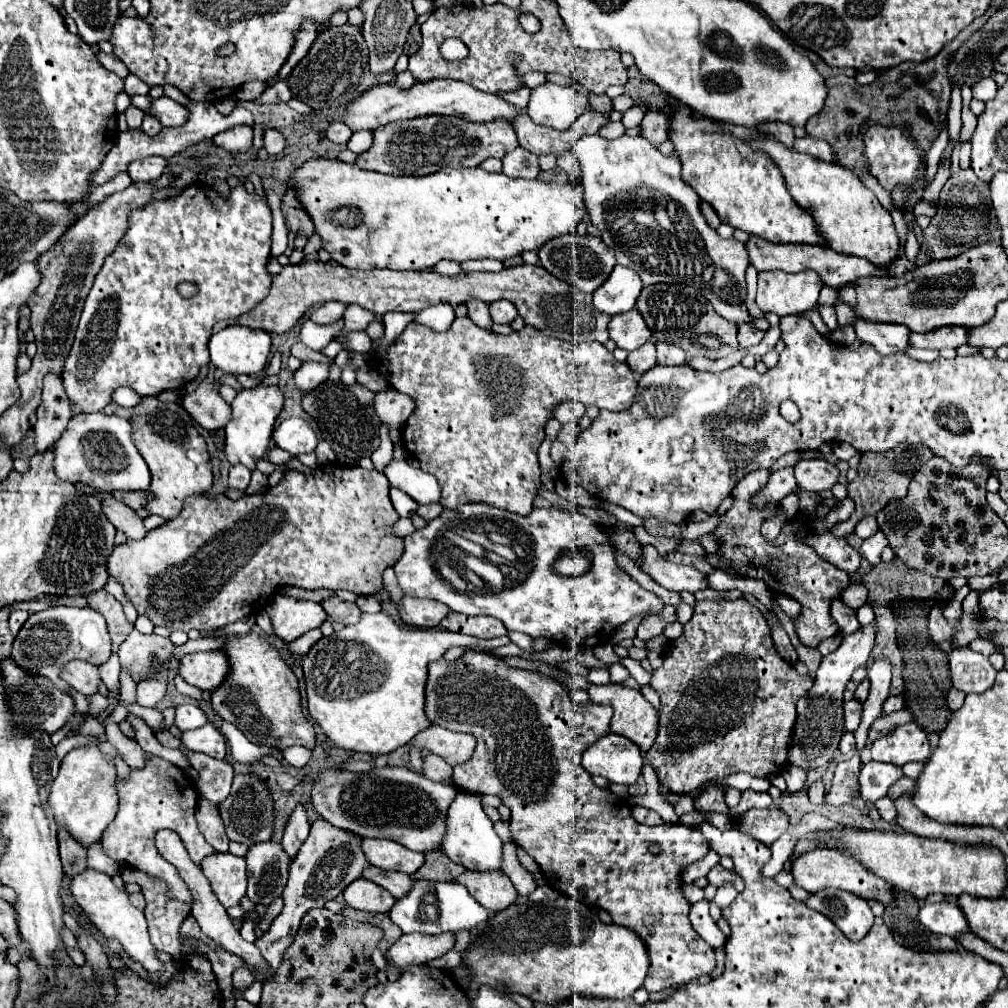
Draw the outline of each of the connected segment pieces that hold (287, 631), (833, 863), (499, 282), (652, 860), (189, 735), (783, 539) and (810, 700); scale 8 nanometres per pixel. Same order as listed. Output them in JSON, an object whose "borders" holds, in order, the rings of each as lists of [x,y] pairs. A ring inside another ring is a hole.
{"borders":[[[[275,596],[267,606],[267,614],[271,616],[275,634],[285,642],[297,640],[299,636],[313,628],[319,628],[327,620],[321,604],[289,596]]],[[[815,848],[803,856],[799,856],[795,862],[793,862],[793,878],[795,878],[795,884],[803,890],[807,890],[809,894],[815,894],[815,892],[821,892],[823,888],[839,888],[839,890],[845,890],[845,892],[851,892],[851,894],[857,894],[865,900],[877,900],[881,902],[883,906],[889,906],[895,902],[895,896],[893,896],[893,888],[869,874],[855,858],[843,854],[843,852],[837,852],[837,850],[827,850],[827,848]]],[[[301,260],[299,264],[287,264],[283,270],[273,276],[273,286],[267,298],[263,298],[253,310],[245,312],[245,316],[239,316],[235,322],[239,326],[257,328],[273,334],[289,332],[297,320],[315,304],[337,300],[343,304],[357,304],[377,316],[383,316],[391,310],[397,312],[419,312],[427,308],[429,304],[441,304],[447,302],[453,308],[459,304],[467,304],[469,300],[483,300],[485,304],[491,304],[495,300],[511,300],[519,316],[529,324],[539,328],[551,338],[559,340],[595,340],[605,344],[609,340],[607,324],[609,318],[605,314],[599,314],[593,304],[591,296],[579,292],[573,284],[567,284],[563,280],[557,280],[551,276],[543,266],[513,266],[503,268],[501,272],[469,272],[469,274],[457,274],[457,276],[443,276],[435,270],[425,272],[401,272],[401,270],[353,270],[343,268],[343,264],[335,264],[333,260],[321,262],[321,260]]],[[[467,650],[455,662],[441,658],[429,664],[425,714],[431,724],[439,724],[455,732],[469,732],[477,738],[475,756],[453,768],[453,786],[469,794],[495,794],[501,798],[501,802],[511,810],[509,824],[515,844],[539,864],[545,882],[561,896],[607,910],[615,924],[635,930],[645,940],[651,968],[643,986],[649,992],[683,986],[713,972],[715,950],[693,930],[689,920],[691,904],[681,890],[681,872],[709,852],[707,840],[693,826],[639,824],[631,816],[629,804],[613,792],[597,788],[587,770],[581,766],[583,752],[611,732],[609,722],[613,708],[595,702],[577,706],[561,682],[539,672],[509,668],[495,656]],[[653,844],[659,846],[657,854],[649,850]]],[[[207,722],[203,728],[183,732],[181,744],[191,752],[203,752],[203,754],[217,758],[217,760],[223,760],[225,752],[227,752],[225,738],[223,738],[221,730],[215,728],[211,722]]],[[[757,470],[747,474],[743,480],[739,480],[739,484],[733,488],[733,506],[725,512],[725,516],[721,518],[717,530],[713,532],[715,540],[719,542],[721,554],[723,554],[723,562],[719,562],[717,556],[707,554],[707,560],[719,568],[731,568],[735,570],[739,576],[749,576],[749,578],[759,578],[763,580],[771,592],[783,592],[793,596],[795,600],[801,602],[803,610],[797,618],[797,632],[799,638],[803,640],[803,644],[807,646],[817,646],[819,642],[823,642],[825,638],[831,638],[837,634],[837,624],[831,618],[831,600],[835,596],[839,596],[839,592],[849,584],[849,574],[839,570],[837,566],[829,564],[827,560],[823,560],[815,550],[811,550],[809,546],[805,546],[801,542],[801,538],[813,534],[813,530],[809,528],[809,520],[797,518],[785,524],[783,532],[777,536],[777,540],[773,544],[767,544],[761,534],[761,522],[765,518],[769,518],[771,514],[775,514],[775,504],[771,504],[771,508],[767,506],[765,510],[751,510],[749,506],[749,498],[767,484],[769,480],[769,470]]],[[[877,620],[861,626],[857,632],[849,634],[843,638],[841,646],[827,654],[815,674],[815,684],[809,690],[807,696],[803,696],[797,702],[797,726],[795,726],[795,740],[793,740],[793,748],[789,752],[789,764],[793,766],[825,766],[829,764],[829,760],[833,758],[837,744],[843,736],[843,690],[845,684],[849,682],[851,674],[863,666],[867,662],[867,658],[871,656],[871,648],[873,648],[873,640],[877,634]]]]}

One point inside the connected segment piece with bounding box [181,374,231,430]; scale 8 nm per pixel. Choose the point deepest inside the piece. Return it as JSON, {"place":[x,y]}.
{"place":[205,406]}

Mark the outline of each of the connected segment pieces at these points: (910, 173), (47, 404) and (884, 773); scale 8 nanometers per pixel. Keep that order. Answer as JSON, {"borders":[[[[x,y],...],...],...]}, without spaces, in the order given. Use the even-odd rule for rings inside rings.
{"borders":[[[[881,126],[869,128],[865,132],[865,154],[867,154],[867,162],[871,166],[871,174],[889,192],[893,190],[893,186],[897,186],[897,184],[909,184],[913,178],[919,176],[921,158],[915,152],[913,142],[905,136],[903,130],[897,130],[897,128],[881,128]]],[[[47,374],[43,386],[43,402],[37,408],[37,424],[33,428],[37,454],[43,454],[55,444],[55,440],[59,440],[71,416],[71,402],[67,400],[61,376]]],[[[867,762],[859,772],[859,788],[851,800],[851,806],[865,812],[867,802],[875,802],[887,794],[889,786],[903,776],[899,766],[883,764],[883,762]]]]}

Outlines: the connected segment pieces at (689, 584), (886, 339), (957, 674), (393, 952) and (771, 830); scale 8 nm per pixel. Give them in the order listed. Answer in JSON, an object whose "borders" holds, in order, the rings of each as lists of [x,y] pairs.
{"borders":[[[[651,544],[643,546],[641,570],[647,572],[657,584],[661,584],[667,590],[697,592],[709,588],[707,574],[699,572],[695,566],[681,566],[661,558]]],[[[855,320],[853,324],[857,338],[871,344],[879,354],[897,354],[909,348],[909,328],[901,324],[879,324],[871,320]]],[[[969,646],[955,648],[949,654],[949,668],[953,686],[965,694],[981,694],[983,690],[989,690],[997,674],[989,658],[979,652],[973,652]]],[[[403,934],[385,954],[391,966],[405,970],[407,966],[423,966],[453,948],[455,936],[425,936],[425,934]]],[[[763,808],[763,810],[749,810],[739,820],[733,822],[733,828],[751,834],[753,838],[761,840],[763,844],[773,844],[781,834],[787,832],[789,818],[779,808]]]]}

